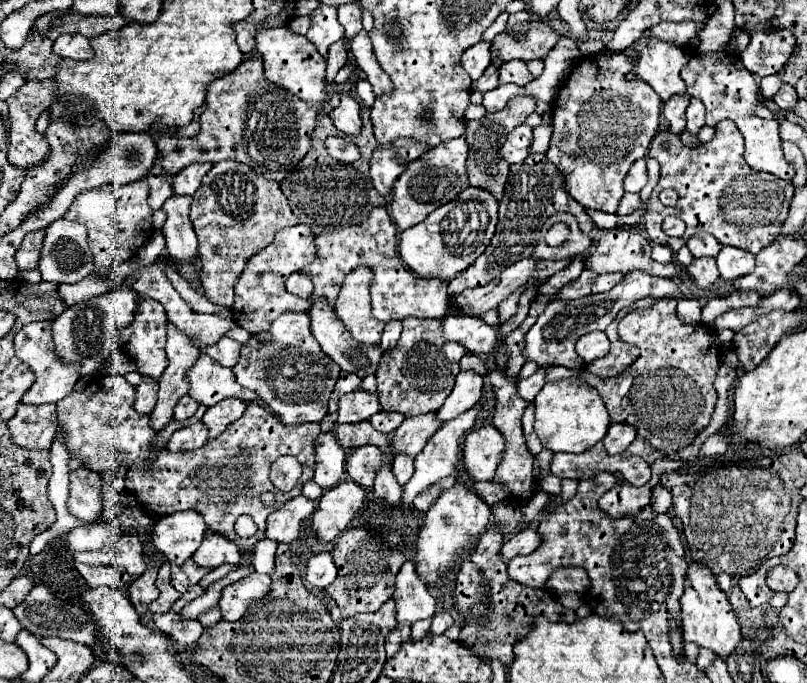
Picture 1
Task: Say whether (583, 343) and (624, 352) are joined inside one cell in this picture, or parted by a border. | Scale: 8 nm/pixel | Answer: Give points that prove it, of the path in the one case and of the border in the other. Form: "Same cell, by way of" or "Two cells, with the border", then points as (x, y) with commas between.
Two cells, with the border (587, 367), (590, 363), (592, 363), (592, 361), (601, 359), (610, 352), (611, 343), (605, 331)

